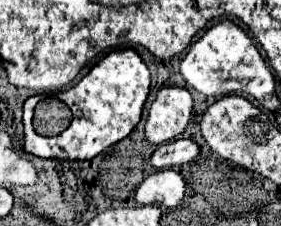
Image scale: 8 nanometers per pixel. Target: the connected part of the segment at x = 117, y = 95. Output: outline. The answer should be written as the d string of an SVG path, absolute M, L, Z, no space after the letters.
M133 49L111 51L73 87L62 89L55 96L73 111L69 129L57 137L41 137L33 127L25 127L25 151L43 159L93 159L107 147L125 139L141 119L145 99L149 95L149 69Z

